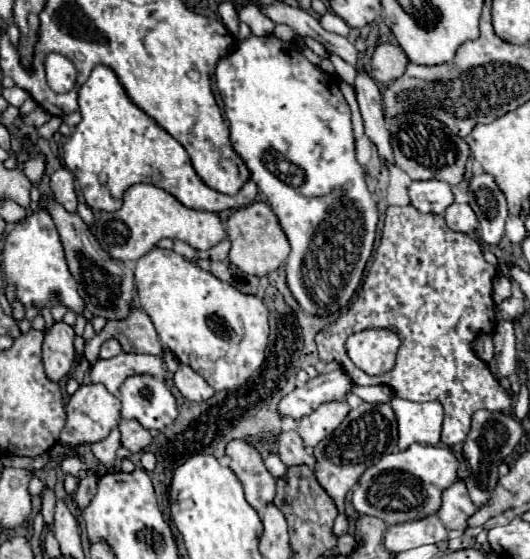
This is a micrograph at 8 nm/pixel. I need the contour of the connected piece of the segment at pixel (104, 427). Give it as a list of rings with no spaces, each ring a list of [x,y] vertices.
[[[89,384],[89,386],[81,386],[67,404],[67,424],[59,436],[59,444],[63,446],[71,446],[71,448],[79,448],[83,444],[95,444],[103,438],[109,436],[109,432],[113,428],[117,428],[119,424],[119,410],[121,410],[121,402],[107,392],[107,388],[103,388],[103,384]]]

